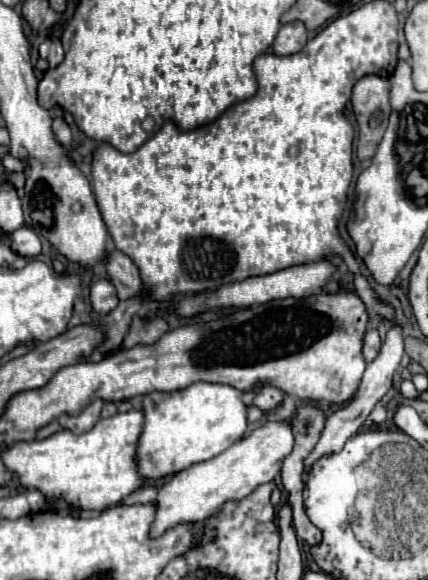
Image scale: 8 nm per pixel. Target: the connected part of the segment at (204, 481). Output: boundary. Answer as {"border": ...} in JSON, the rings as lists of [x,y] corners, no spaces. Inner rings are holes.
{"border":[[[291,418],[277,422],[263,422],[249,436],[237,440],[225,452],[215,456],[213,460],[205,460],[201,464],[193,464],[187,470],[177,472],[169,478],[157,496],[157,516],[151,526],[151,536],[161,536],[167,528],[173,528],[181,522],[201,522],[213,516],[225,500],[241,500],[249,496],[257,486],[273,482],[279,472],[285,456],[293,450],[295,436]]]}

